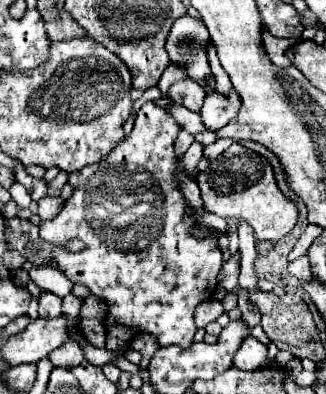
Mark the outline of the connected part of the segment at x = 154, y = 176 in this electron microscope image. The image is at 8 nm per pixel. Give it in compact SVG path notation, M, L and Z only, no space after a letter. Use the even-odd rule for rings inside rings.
M143 105L135 119L133 131L125 135L101 161L107 167L83 167L81 171L71 173L69 185L73 187L73 195L55 219L39 223L41 239L55 245L53 257L57 269L63 271L71 283L85 285L91 295L99 297L107 305L105 347L109 351L121 353L129 349L129 343L141 333L155 335L161 347L189 347L195 335L195 307L209 299L217 289L217 273L223 265L223 253L217 241L197 239L191 235L193 217L187 217L191 207L183 199L173 175L177 167L173 143L179 129L181 127L175 123L175 119L159 105ZM73 237L85 243L81 253L65 251L63 243Z

